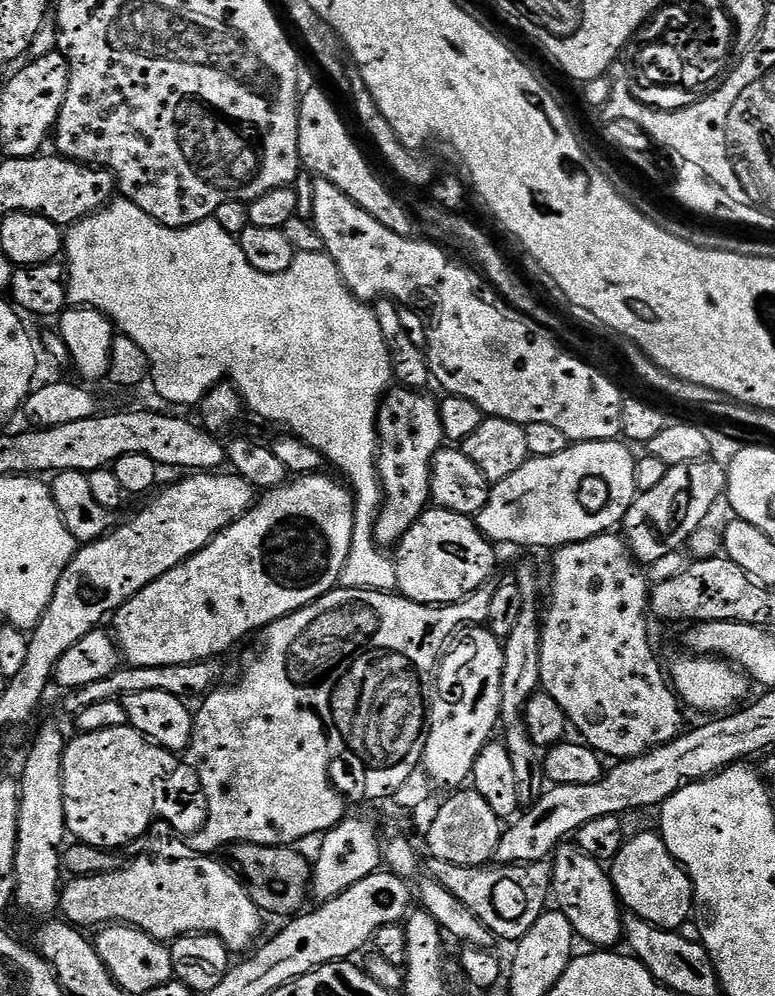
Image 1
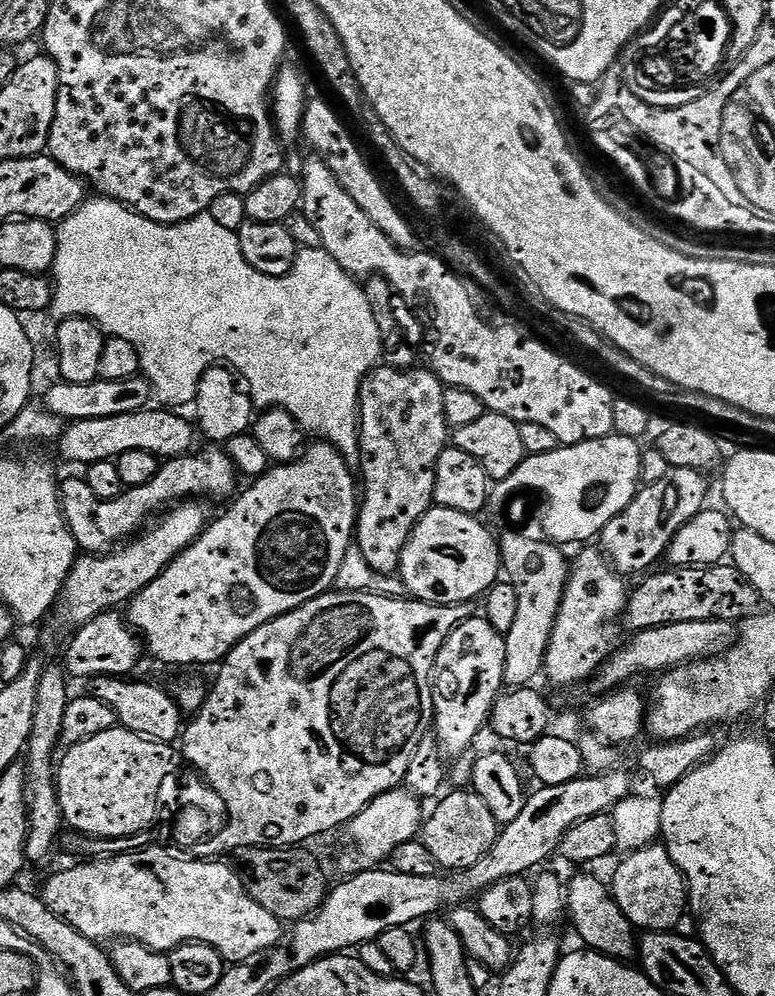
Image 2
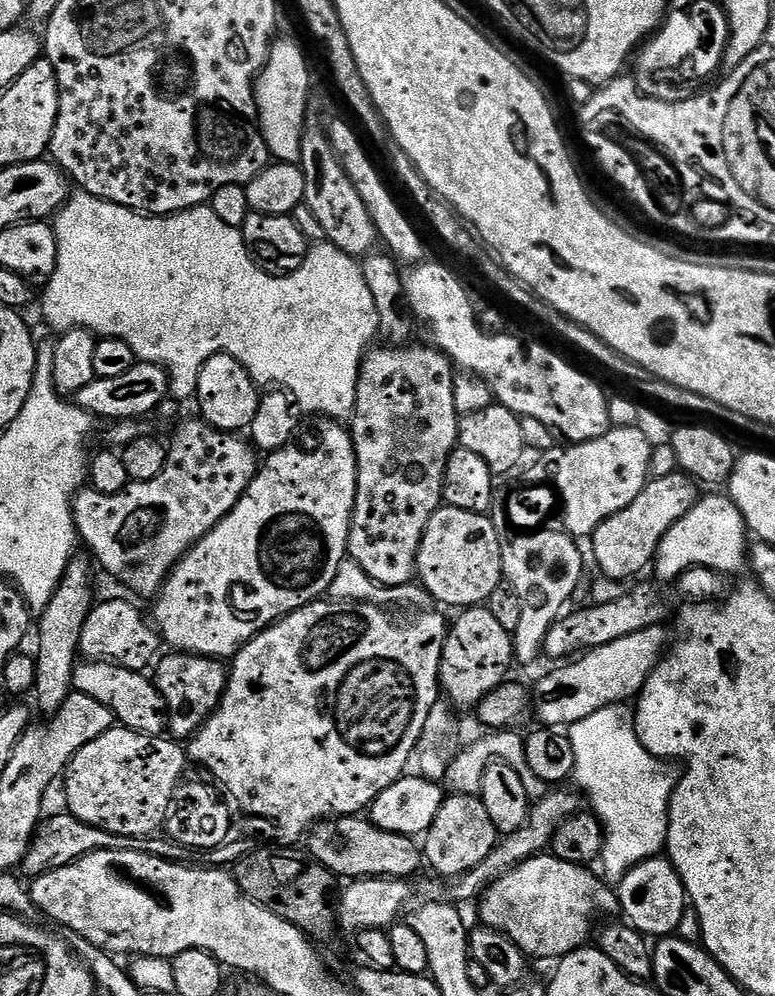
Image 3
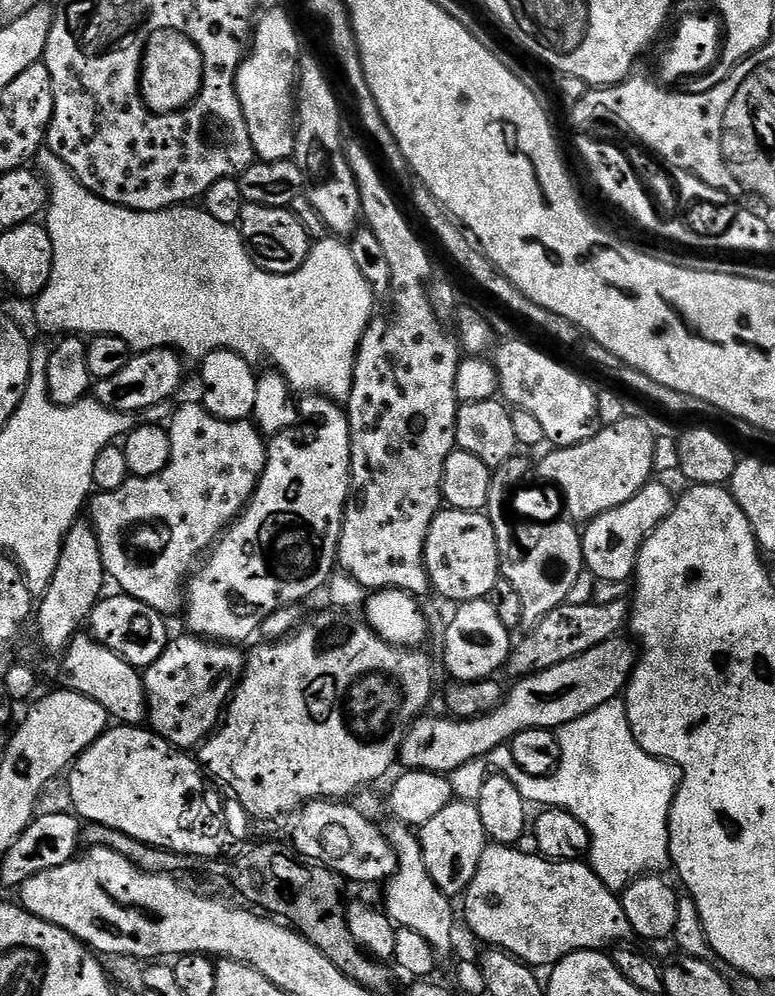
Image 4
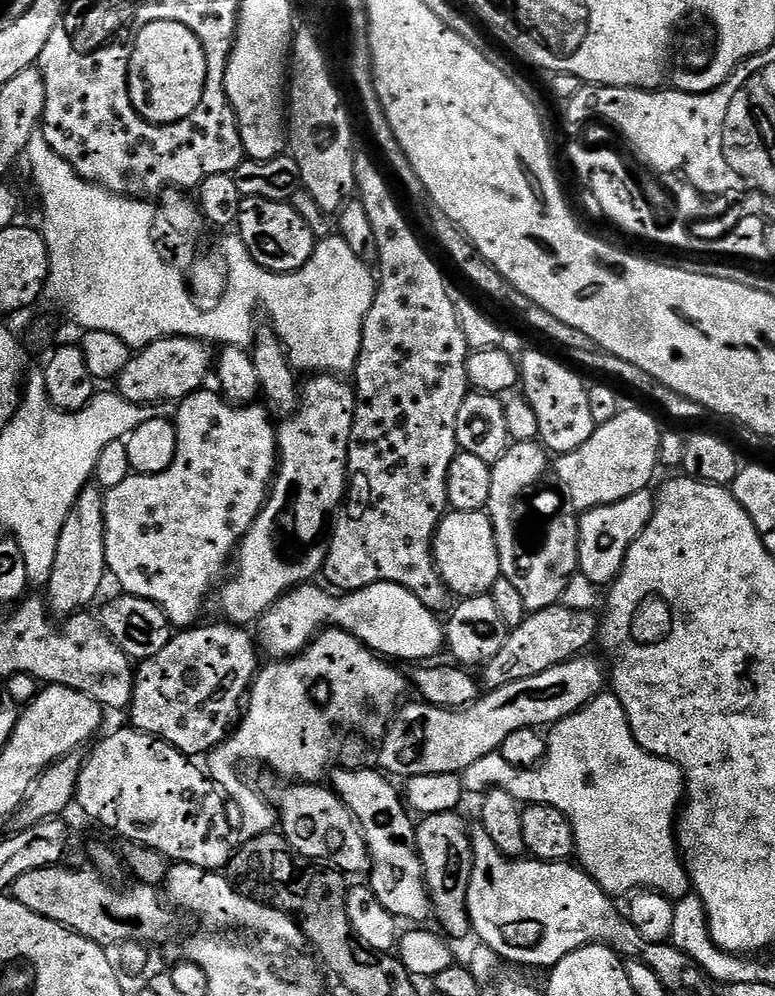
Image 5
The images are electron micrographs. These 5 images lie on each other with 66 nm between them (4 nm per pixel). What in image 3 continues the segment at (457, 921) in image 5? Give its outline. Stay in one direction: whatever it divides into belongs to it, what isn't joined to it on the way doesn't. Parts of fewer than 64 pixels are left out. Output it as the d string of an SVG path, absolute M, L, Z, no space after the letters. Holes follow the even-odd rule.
M449 795L438 810L438 818L429 826L422 837L422 851L427 867L437 872L437 877L451 878L466 874L471 868L477 868L498 843L498 833L486 806L479 795Z

